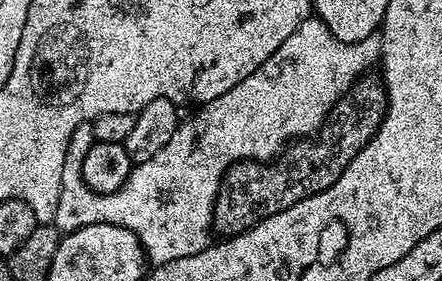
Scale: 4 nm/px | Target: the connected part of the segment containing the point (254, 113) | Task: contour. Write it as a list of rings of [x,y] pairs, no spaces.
[[[308,17],[293,29],[281,49],[270,55],[245,81],[233,85],[229,93],[221,93],[213,101],[202,104],[196,115],[182,120],[179,128],[169,137],[169,141],[160,151],[149,157],[149,161],[132,166],[129,177],[121,189],[108,195],[93,193],[81,177],[81,161],[89,146],[89,135],[86,130],[74,131],[69,137],[69,149],[65,149],[65,165],[61,165],[61,189],[57,197],[57,217],[54,226],[60,232],[76,231],[85,223],[108,223],[121,225],[129,229],[141,241],[143,254],[151,265],[177,261],[177,257],[189,257],[201,253],[213,239],[211,212],[215,210],[215,194],[228,167],[244,161],[271,161],[284,150],[285,145],[304,137],[311,137],[318,132],[327,120],[328,113],[337,105],[341,96],[355,84],[355,80],[364,74],[363,71],[371,62],[381,55],[381,43],[372,37],[365,41],[346,43],[337,41],[333,33],[318,17]]]

